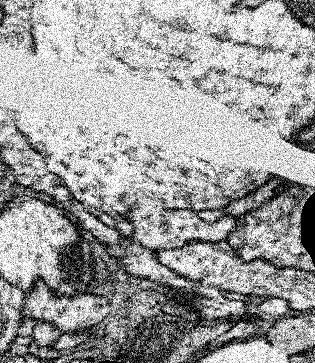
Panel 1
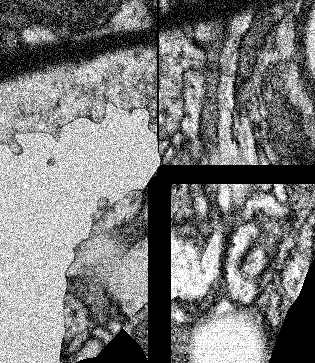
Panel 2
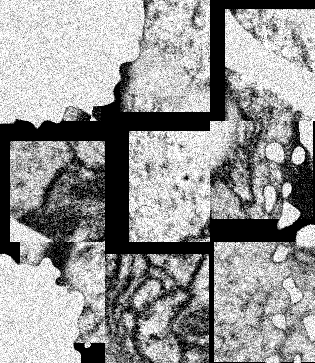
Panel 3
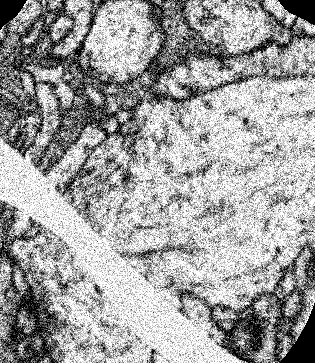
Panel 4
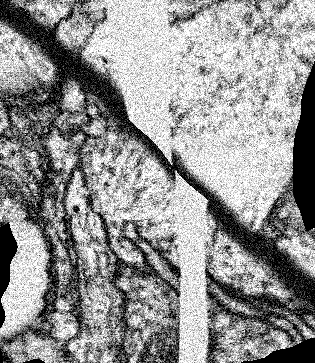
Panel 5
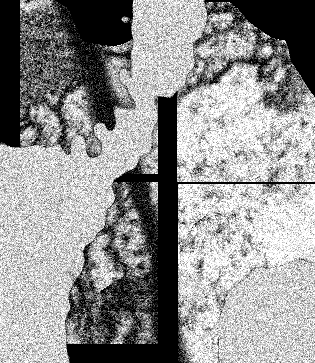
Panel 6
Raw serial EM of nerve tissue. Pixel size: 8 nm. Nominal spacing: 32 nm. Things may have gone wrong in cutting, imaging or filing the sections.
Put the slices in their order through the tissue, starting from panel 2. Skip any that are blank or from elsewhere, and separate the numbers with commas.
2, 4, 6, 1, 5, 3

